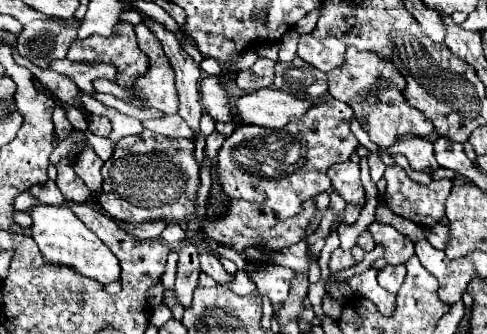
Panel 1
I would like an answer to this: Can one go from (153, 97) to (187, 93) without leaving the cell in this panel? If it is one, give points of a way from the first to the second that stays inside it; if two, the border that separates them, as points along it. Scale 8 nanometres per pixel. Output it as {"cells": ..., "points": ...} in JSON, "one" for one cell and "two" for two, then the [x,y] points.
{"cells":"two","points":[[143,22],[150,26],[150,29],[161,41],[164,53],[172,64],[177,89],[177,113]]}

